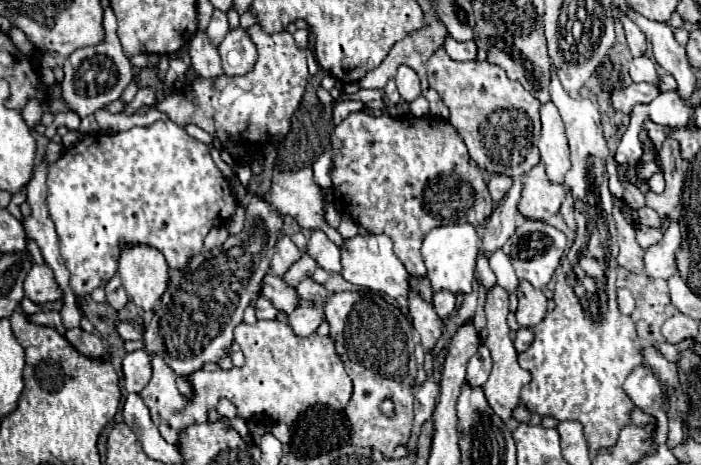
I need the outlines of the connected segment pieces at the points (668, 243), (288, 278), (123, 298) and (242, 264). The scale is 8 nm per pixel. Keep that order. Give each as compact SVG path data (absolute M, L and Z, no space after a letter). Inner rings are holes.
M672 223L666 231L664 237L652 245L646 255L644 255L644 265L646 265L646 275L650 279L670 279L670 275L676 275L676 251L680 247L679 224Z
M304 253L290 269L288 269L288 273L282 277L288 285L292 285L292 287L296 287L302 279L306 279L306 277L312 277L312 273L314 273L314 269L316 269L318 265L316 265L316 261L308 255L308 253Z
M118 275L112 277L112 279L106 283L104 291L106 291L106 303L108 303L110 307L114 307L116 311L122 309L122 307L128 303L128 295L126 295L126 291L124 291L122 281L120 281Z
M252 195L246 205L242 233L228 235L220 247L202 251L192 257L184 269L172 271L168 289L154 309L154 317L142 341L148 355L160 355L174 371L176 385L186 401L194 397L190 375L200 371L206 363L218 363L228 355L234 341L234 327L242 323L244 309L260 297L262 279L270 271L270 259L276 241L282 237L282 227L284 219L272 209L270 201L262 195Z

